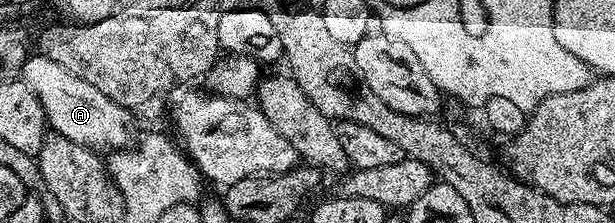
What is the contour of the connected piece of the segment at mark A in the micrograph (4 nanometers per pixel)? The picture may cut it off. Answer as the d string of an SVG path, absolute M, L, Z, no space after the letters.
M28 56L23 63L21 80L27 84L29 91L33 91L33 95L37 95L47 116L48 126L54 132L65 135L65 139L73 139L73 143L81 143L96 151L118 151L132 144L132 114L113 103L109 95L101 95L101 91L85 83L85 79L77 79L77 75L53 63L53 59Z

